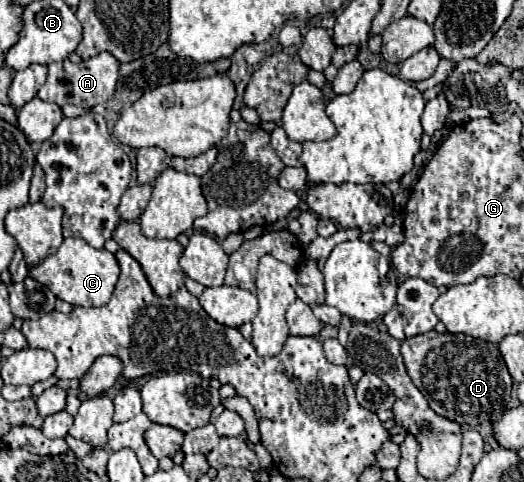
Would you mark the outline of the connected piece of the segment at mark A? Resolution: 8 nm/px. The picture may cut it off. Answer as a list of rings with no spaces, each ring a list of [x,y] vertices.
[[[99,53],[81,63],[71,63],[69,59],[65,59],[49,65],[47,83],[39,90],[37,96],[42,100],[48,100],[49,95],[49,101],[57,103],[59,107],[71,103],[83,109],[91,109],[99,103],[105,103],[111,97],[111,93],[115,93],[117,79],[119,79],[119,61],[111,53]]]

